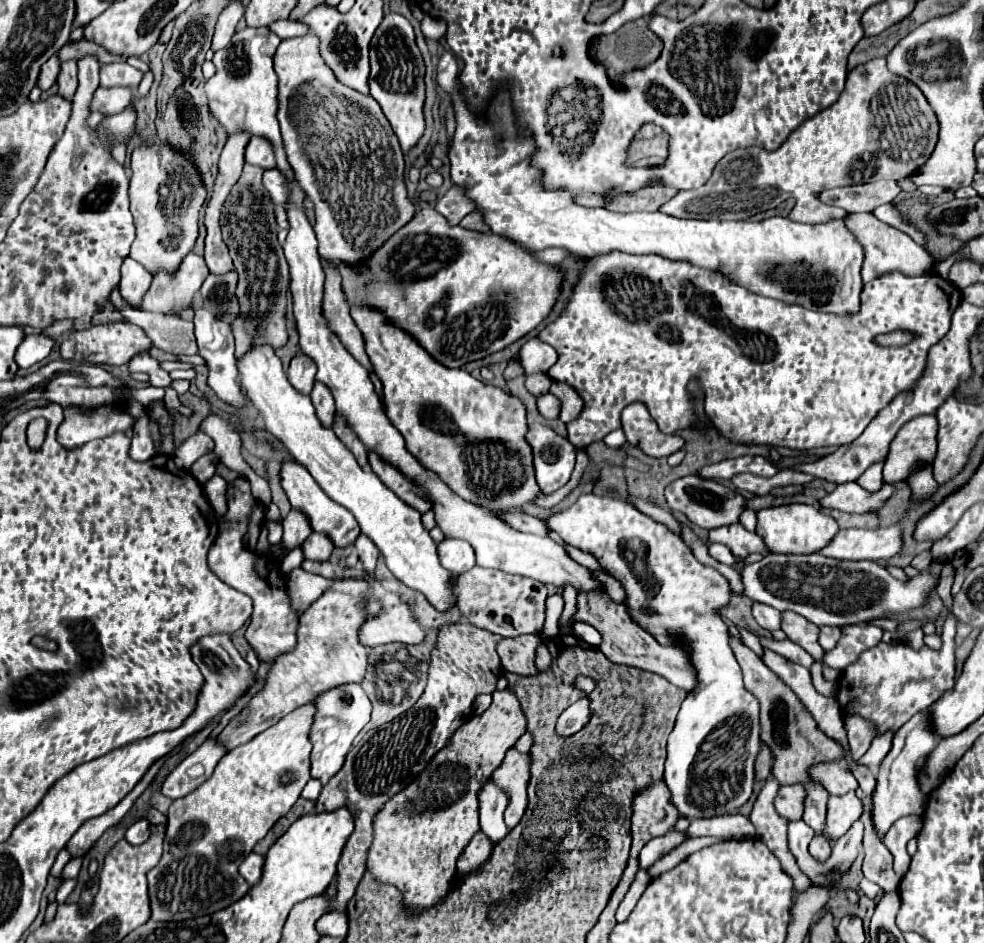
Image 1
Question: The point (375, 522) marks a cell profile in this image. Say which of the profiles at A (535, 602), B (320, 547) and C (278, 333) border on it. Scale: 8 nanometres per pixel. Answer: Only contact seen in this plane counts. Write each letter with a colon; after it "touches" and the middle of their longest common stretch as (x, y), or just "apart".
A: touches (455, 591)
B: apart
C: touches (255, 347)

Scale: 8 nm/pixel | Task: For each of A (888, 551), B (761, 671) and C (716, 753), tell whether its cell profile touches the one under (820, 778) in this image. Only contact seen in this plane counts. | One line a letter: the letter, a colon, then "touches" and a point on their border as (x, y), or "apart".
A: apart
B: touches (816, 762)
C: apart

